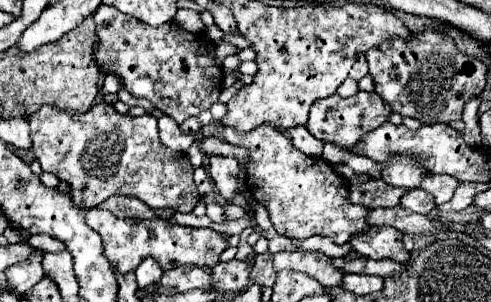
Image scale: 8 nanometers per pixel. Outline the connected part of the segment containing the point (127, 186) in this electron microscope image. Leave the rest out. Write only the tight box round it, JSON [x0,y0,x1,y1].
[30,103,200,213]

